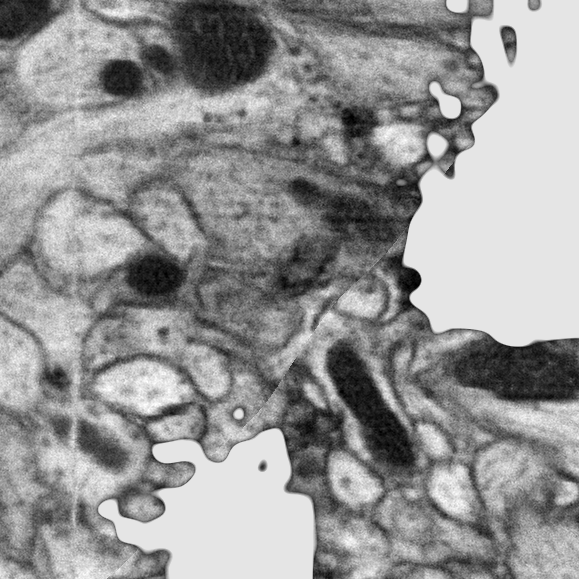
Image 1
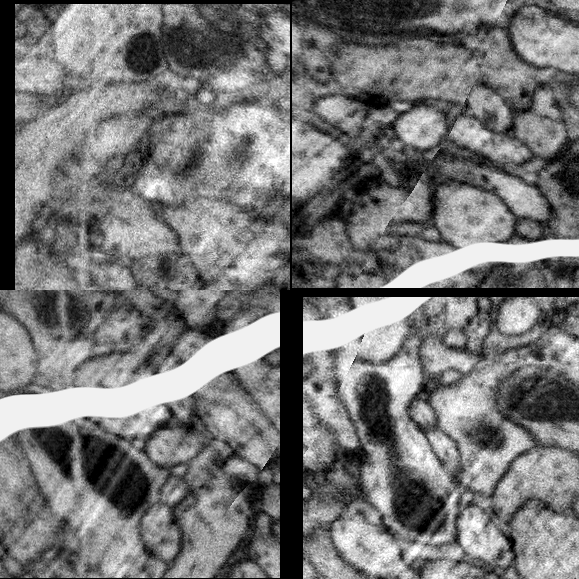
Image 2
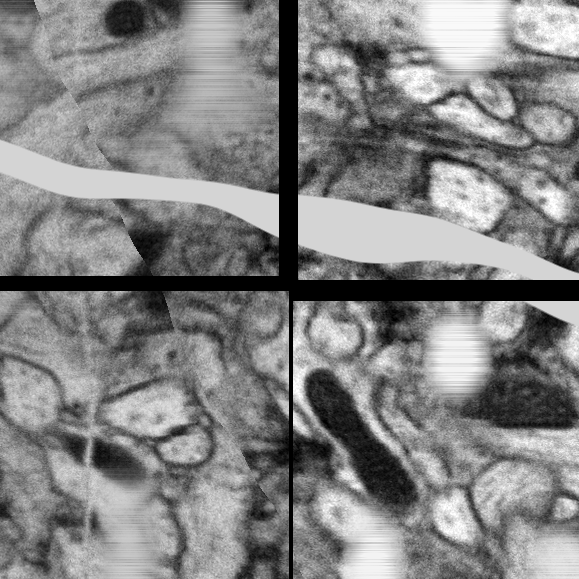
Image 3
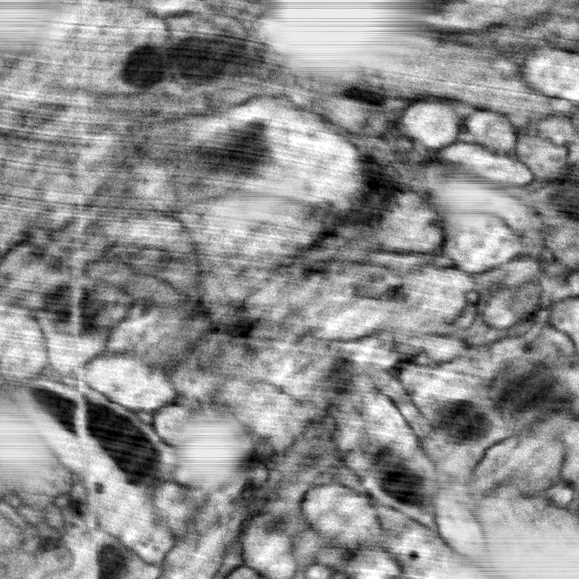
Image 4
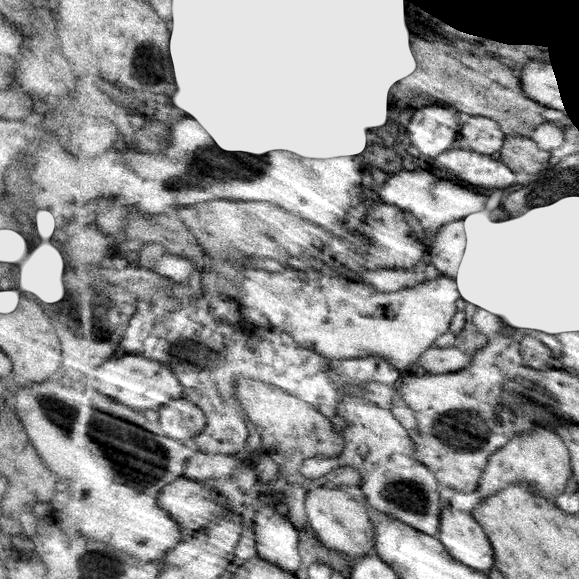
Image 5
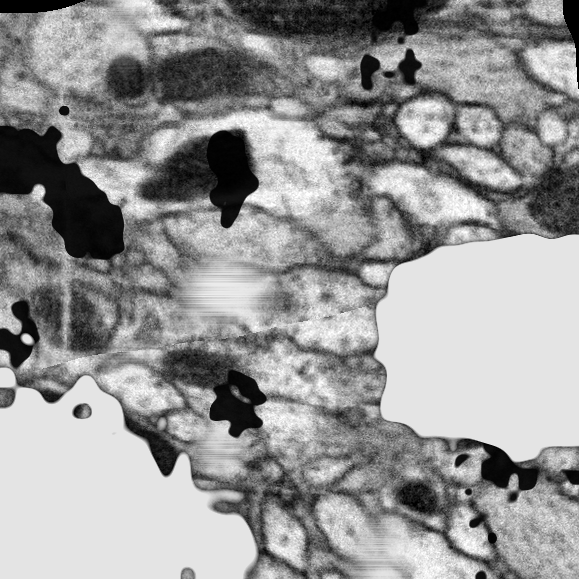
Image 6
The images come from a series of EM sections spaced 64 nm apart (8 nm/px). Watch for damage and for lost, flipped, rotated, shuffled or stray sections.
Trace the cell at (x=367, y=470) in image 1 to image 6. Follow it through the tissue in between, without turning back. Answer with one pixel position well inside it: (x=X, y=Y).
(x=352, y=533)

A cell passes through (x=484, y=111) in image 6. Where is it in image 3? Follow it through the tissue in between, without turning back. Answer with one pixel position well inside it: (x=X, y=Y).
(x=496, y=98)

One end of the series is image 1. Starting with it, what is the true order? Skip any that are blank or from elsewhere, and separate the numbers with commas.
1, 3, 2, 4, 5, 6

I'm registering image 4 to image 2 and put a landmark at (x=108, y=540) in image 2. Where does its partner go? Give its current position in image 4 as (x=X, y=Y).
(x=116, y=499)

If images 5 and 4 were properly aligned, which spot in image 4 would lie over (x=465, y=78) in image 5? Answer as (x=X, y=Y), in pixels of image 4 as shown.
(x=461, y=69)

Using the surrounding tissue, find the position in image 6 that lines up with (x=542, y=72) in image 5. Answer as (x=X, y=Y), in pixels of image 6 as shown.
(x=538, y=47)

